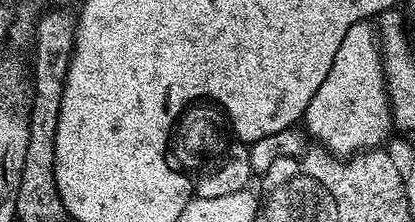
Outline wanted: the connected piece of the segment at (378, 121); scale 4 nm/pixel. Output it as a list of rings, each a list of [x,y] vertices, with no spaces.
[[[370,21],[353,24],[353,28],[345,32],[337,56],[333,56],[329,76],[325,76],[313,100],[309,100],[305,130],[327,153],[343,160],[352,154],[382,147],[387,133],[392,133],[391,104],[386,92],[379,39],[376,27]]]

